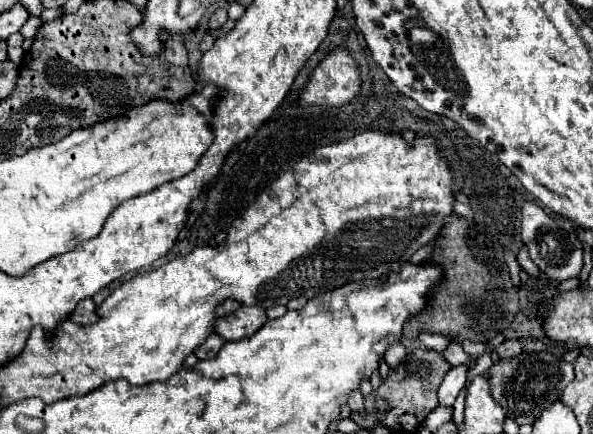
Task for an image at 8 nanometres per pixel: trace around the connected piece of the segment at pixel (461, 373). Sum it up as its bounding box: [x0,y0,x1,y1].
[439,364,469,406]

